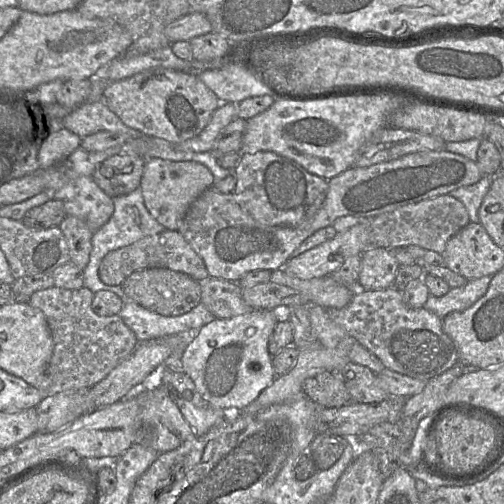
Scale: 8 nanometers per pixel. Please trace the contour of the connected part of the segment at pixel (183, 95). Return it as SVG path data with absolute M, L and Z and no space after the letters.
M161 67L109 82L103 99L126 126L172 144L197 136L221 104L217 95L195 73Z

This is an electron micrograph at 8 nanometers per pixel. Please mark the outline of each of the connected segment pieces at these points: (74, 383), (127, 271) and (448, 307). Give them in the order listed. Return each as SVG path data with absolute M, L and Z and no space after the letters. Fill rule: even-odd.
M53 286L35 292L28 304L40 309L50 328L54 349L47 366L50 377L48 394L56 394L69 390L88 390L103 380L116 366L125 360L134 351L139 341L135 333L123 322L120 315L99 316L92 308L94 293L83 286L80 289L70 290Z
M165 230L156 235L145 237L129 246L111 251L101 261L99 275L105 284L119 286L133 272L146 268L167 268L187 274L201 283L210 278L202 258L183 235L176 230Z
M492 276L468 280L462 287L450 288L441 297L429 293L425 308L443 319L452 312L461 312L471 307L487 291Z

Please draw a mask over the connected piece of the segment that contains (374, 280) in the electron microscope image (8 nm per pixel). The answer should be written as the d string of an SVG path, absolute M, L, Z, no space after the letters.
M368 248L360 260L359 290L384 290L394 285L400 265L388 249Z

